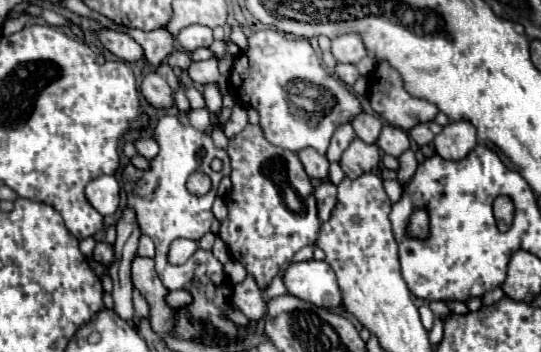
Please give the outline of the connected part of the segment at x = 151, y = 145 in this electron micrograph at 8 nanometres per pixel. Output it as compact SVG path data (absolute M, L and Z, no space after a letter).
M138 139L138 141L134 141L134 145L136 145L136 151L138 151L142 157L146 157L146 159L152 159L152 157L158 153L158 145L156 145L154 139L146 139L146 143L142 143L142 141Z

